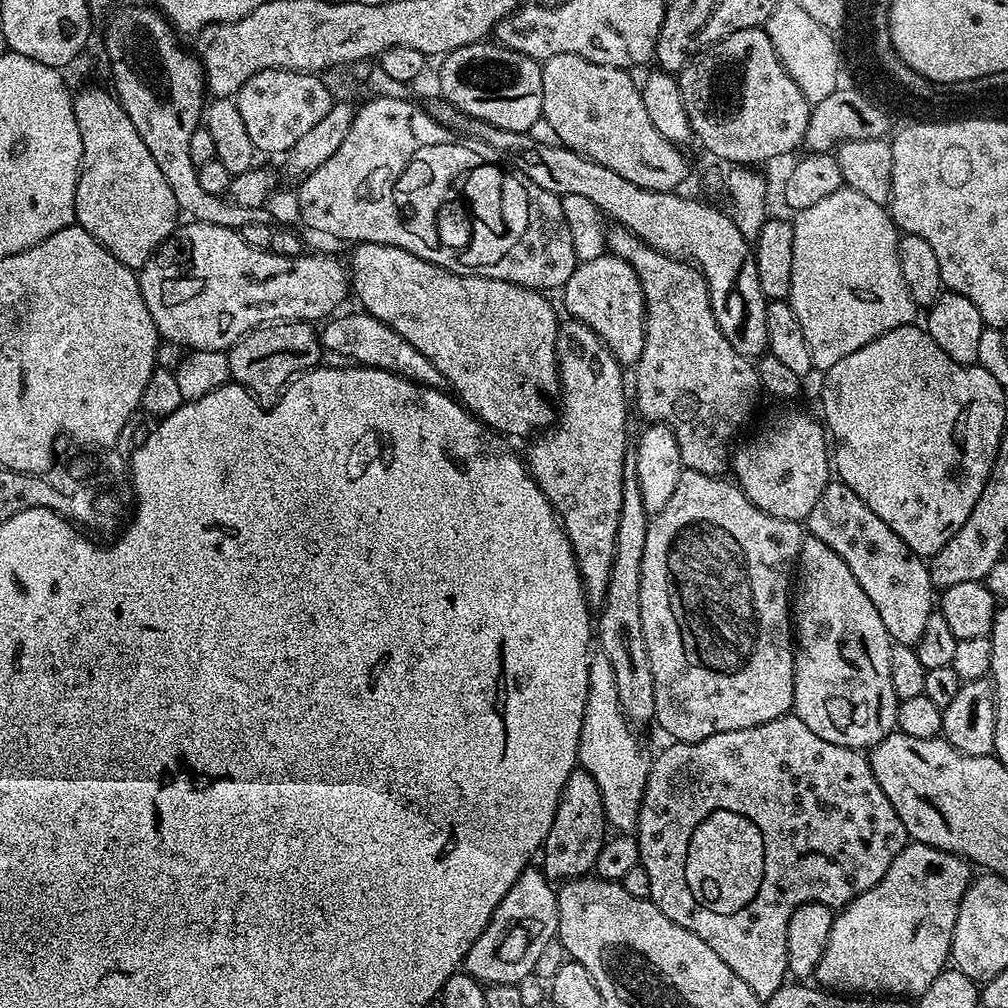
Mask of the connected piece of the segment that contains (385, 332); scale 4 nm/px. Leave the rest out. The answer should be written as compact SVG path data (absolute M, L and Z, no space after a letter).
M355 311L348 312L345 316L333 315L323 325L325 328L319 329L321 345L327 351L329 348L330 351L337 352L340 356L349 356L352 359L349 361L365 368L394 372L410 382L421 384L427 388L444 390L449 387L447 378L440 373L438 366L434 366L434 362L430 362L430 358L426 358L426 354L421 354L414 346L410 346L410 342L406 342L406 338L402 338L402 334L398 334L398 330L394 330L386 322L374 318L369 312Z

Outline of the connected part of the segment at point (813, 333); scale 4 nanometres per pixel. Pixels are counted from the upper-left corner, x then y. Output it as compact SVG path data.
M841 186L834 194L814 202L814 206L795 213L792 229L794 270L787 301L798 318L798 326L802 326L813 369L827 370L834 362L842 362L846 354L874 342L874 338L917 319L918 306L910 298L910 290L906 290L898 262L898 229L885 205L870 202L866 194Z

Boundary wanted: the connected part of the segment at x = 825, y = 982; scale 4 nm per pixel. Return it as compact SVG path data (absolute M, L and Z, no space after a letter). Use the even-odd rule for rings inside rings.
M905 844L898 858L890 862L890 870L886 870L884 877L873 888L856 896L835 913L830 938L826 938L826 950L822 950L822 962L818 962L814 973L815 983L840 994L920 997L949 963L952 927L958 918L960 899L974 879L971 870L969 861L953 852L943 852L928 844Z

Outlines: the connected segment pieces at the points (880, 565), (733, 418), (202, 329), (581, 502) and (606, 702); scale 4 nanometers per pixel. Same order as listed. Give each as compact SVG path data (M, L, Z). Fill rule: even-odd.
M839 478L829 479L821 497L806 519L807 535L818 538L850 566L854 578L858 578L858 586L866 590L866 598L874 602L874 610L878 610L878 618L882 618L882 626L886 626L889 636L897 644L915 645L922 638L922 630L926 626L926 618L934 610L934 589L928 573L928 564L850 486L846 486Z
M619 226L607 233L607 247L611 255L622 258L636 271L644 291L644 349L642 358L634 365L635 411L637 408L645 416L645 421L668 425L674 438L678 438L685 468L707 476L727 473L732 439L743 430L744 423L751 418L756 408L756 399L762 396L756 364L749 357L738 354L738 350L726 342L710 306L708 284L695 264L656 252L645 240L639 240L633 232Z
M184 222L139 269L138 279L146 310L150 310L157 333L165 341L173 340L184 350L222 352L237 344L247 332L265 324L286 320L323 321L339 309L336 307L350 296L350 272L345 261L343 264L332 256L308 255L282 258L263 248L250 246L235 228Z
M571 318L559 321L556 330L556 361L560 367L558 415L551 426L543 429L531 441L533 444L528 448L526 463L529 474L535 478L542 494L546 494L550 506L564 527L564 533L568 535L589 605L599 606L604 602L606 586L610 582L614 546L618 538L618 514L622 514L624 461L630 456L630 404L629 401L628 404L624 401L625 369L602 342L602 338L598 338L598 334L590 330L590 326L586 326L581 320Z
M597 651L592 656L589 666L588 693L586 694L586 714L582 718L582 734L576 759L579 767L594 778L598 786L598 794L602 798L604 807L604 818L609 825L612 824L616 830L632 830L636 827L636 820L640 816L642 798L646 790L648 772L652 769L650 752L640 745L640 740L635 736L633 725L624 717L624 711L618 700L618 686L614 682L614 666L610 666L610 658L606 654Z

